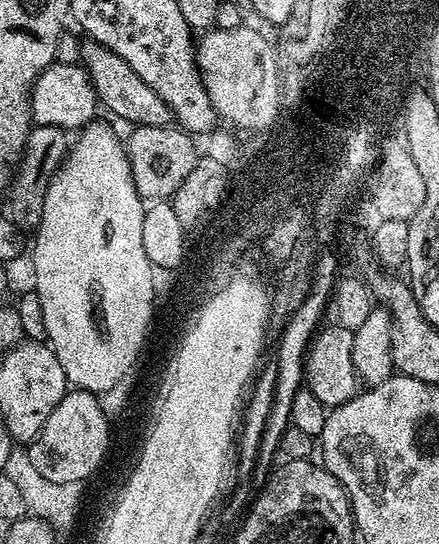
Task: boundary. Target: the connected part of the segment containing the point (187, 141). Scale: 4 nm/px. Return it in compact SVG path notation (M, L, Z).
M176 126L166 128L131 129L132 137L127 137L126 151L128 165L134 178L134 186L140 199L145 202L164 202L172 197L182 186L186 174L194 170L198 159L198 151L193 144L193 137L187 131Z

